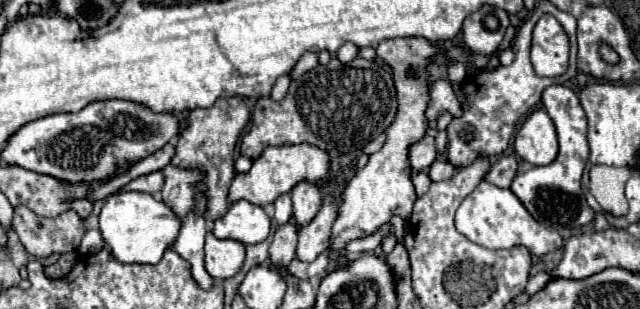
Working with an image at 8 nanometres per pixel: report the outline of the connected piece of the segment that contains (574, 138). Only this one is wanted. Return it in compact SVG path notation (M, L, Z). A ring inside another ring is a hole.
M552 85L542 93L542 105L548 111L550 119L556 125L560 135L560 151L550 165L532 167L526 173L518 173L510 185L510 191L520 199L526 211L544 227L554 229L572 229L578 231L580 227L588 225L594 219L592 207L586 203L582 193L582 171L590 155L588 139L586 139L586 113L580 105L576 93L564 85Z

